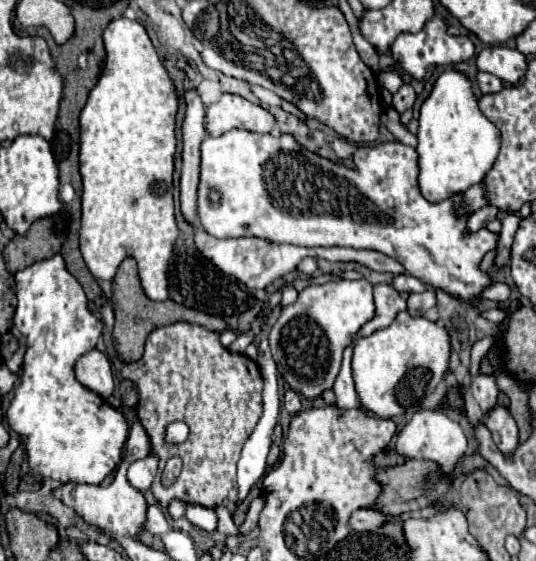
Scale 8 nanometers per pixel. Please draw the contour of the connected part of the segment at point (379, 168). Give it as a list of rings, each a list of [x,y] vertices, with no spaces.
[[[232,129],[218,137],[206,135],[200,151],[198,219],[204,231],[214,237],[260,237],[302,247],[374,249],[400,261],[410,275],[434,289],[442,289],[466,301],[472,301],[490,285],[490,277],[478,269],[478,263],[484,253],[496,249],[498,235],[488,229],[464,235],[468,217],[456,217],[454,213],[462,195],[452,195],[442,203],[428,203],[418,189],[418,155],[400,141],[360,147],[354,153],[354,169],[302,149],[292,135],[274,137],[270,133],[262,135],[244,129]]]

